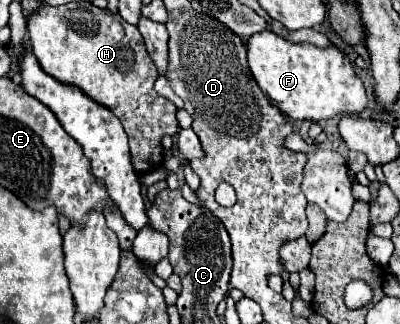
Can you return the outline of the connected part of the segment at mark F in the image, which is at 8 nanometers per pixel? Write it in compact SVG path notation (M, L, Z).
M265 28L247 40L247 60L267 100L291 120L319 122L331 116L359 114L367 106L363 82L353 72L349 58L333 46L319 48L313 44L293 44Z

